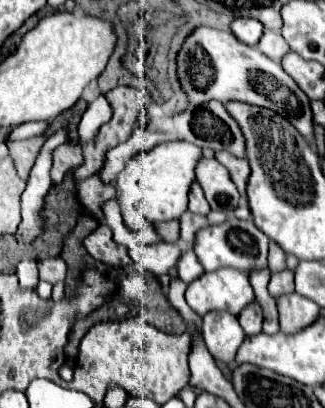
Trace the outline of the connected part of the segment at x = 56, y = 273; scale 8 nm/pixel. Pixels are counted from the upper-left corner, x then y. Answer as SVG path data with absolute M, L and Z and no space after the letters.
M47 258L41 262L41 278L47 282L57 282L65 278L65 262L61 258Z

